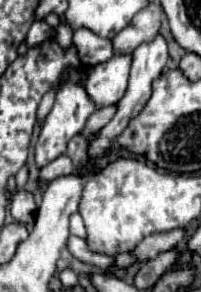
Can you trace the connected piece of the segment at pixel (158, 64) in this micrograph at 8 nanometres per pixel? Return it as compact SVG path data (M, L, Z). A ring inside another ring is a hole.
M157 34L151 42L139 44L139 46L135 48L135 52L133 52L133 66L131 66L131 76L129 76L129 88L127 88L125 96L117 102L117 106L119 106L119 108L117 108L117 114L113 116L113 120L111 120L107 126L103 126L103 128L99 130L99 138L89 146L89 156L91 156L93 160L99 160L99 158L109 150L113 138L119 136L119 134L125 130L125 126L129 124L129 120L135 118L135 116L143 110L145 102L147 102L149 96L151 96L151 82L161 76L161 70L163 70L167 58L169 58L169 54L167 54L167 40L165 40L161 34Z

